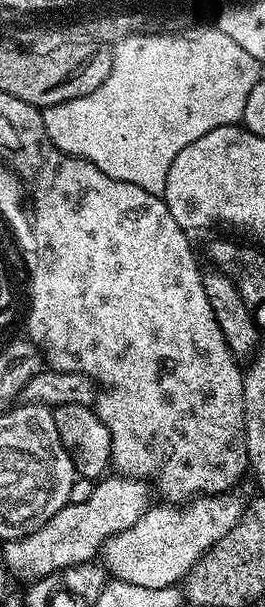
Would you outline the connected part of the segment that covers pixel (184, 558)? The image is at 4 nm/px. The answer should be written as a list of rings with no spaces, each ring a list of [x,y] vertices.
[[[233,491],[217,496],[200,496],[181,506],[159,503],[147,512],[128,530],[120,530],[102,545],[101,563],[113,579],[132,582],[132,586],[152,586],[153,588],[172,588],[185,580],[186,575],[200,562],[208,549],[220,542],[232,526],[238,524],[244,511],[244,500]]]

